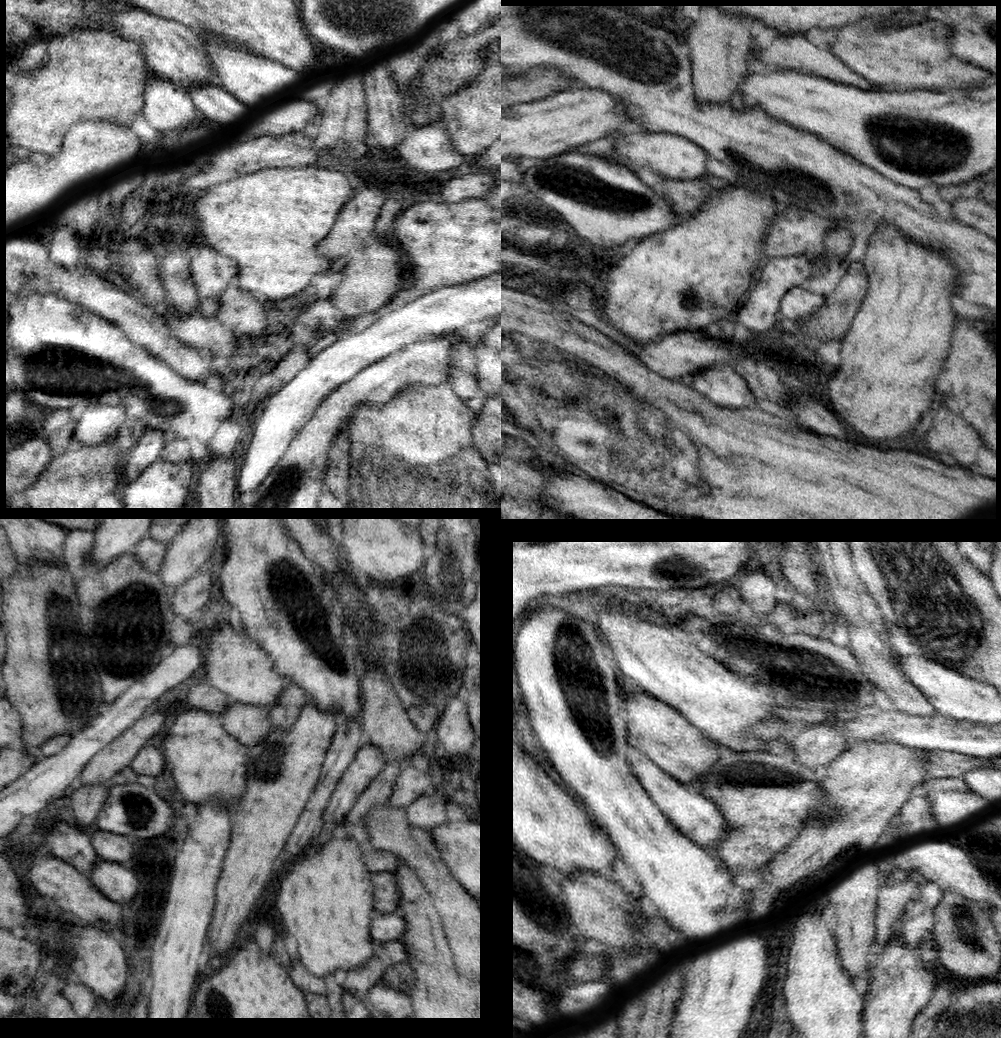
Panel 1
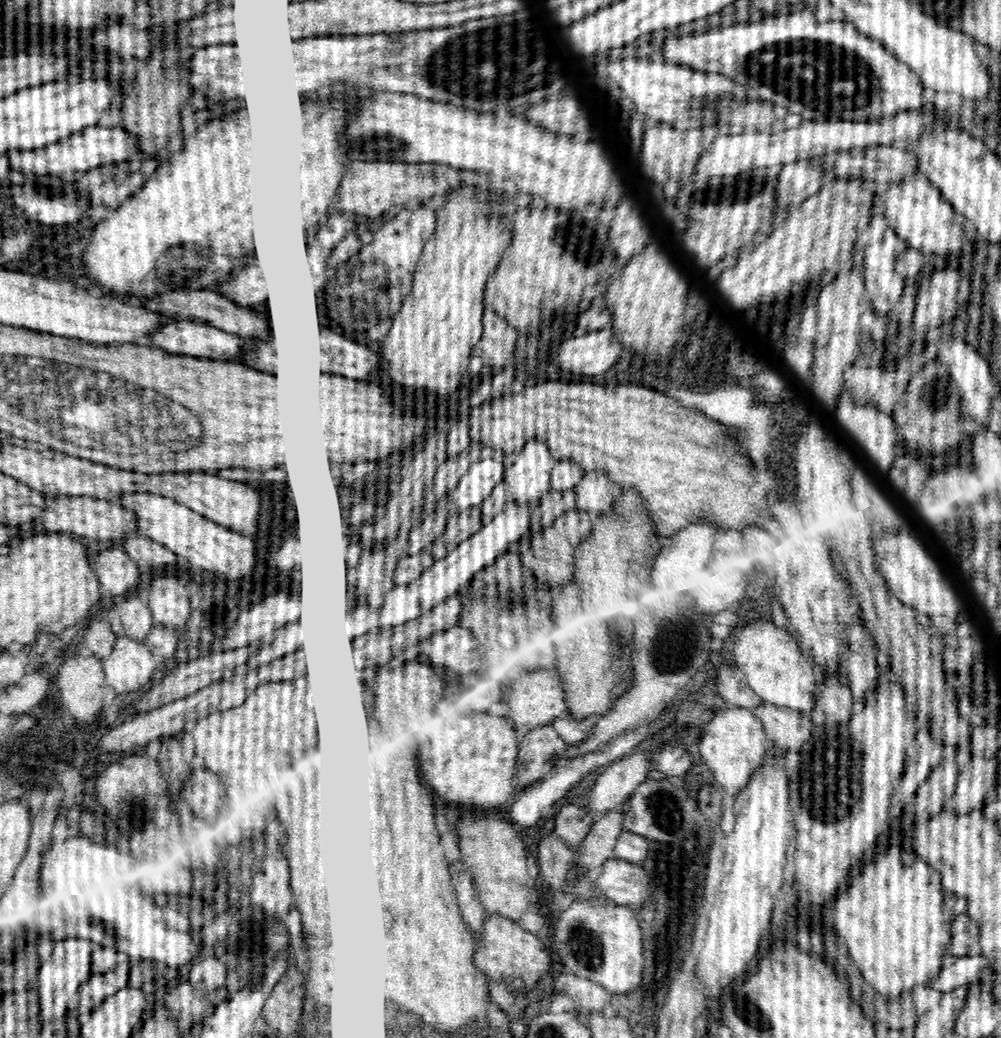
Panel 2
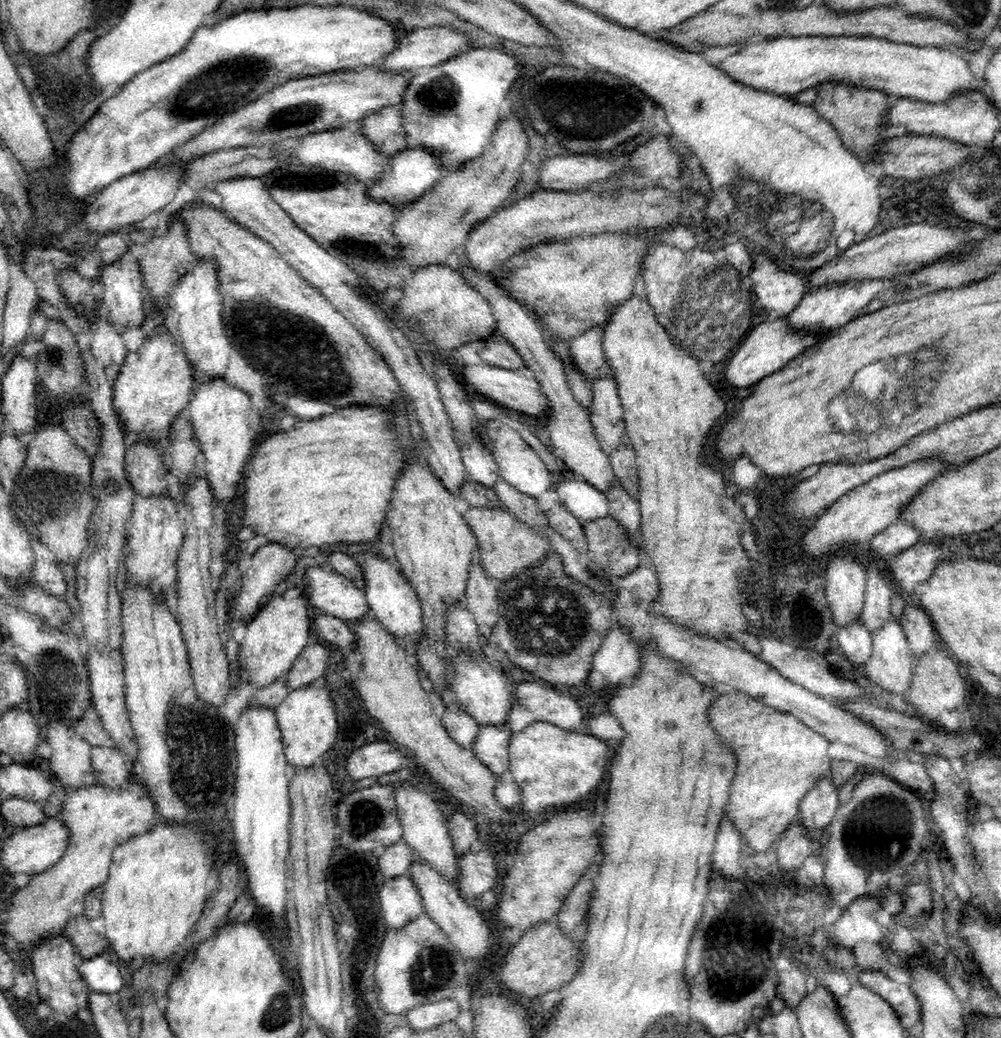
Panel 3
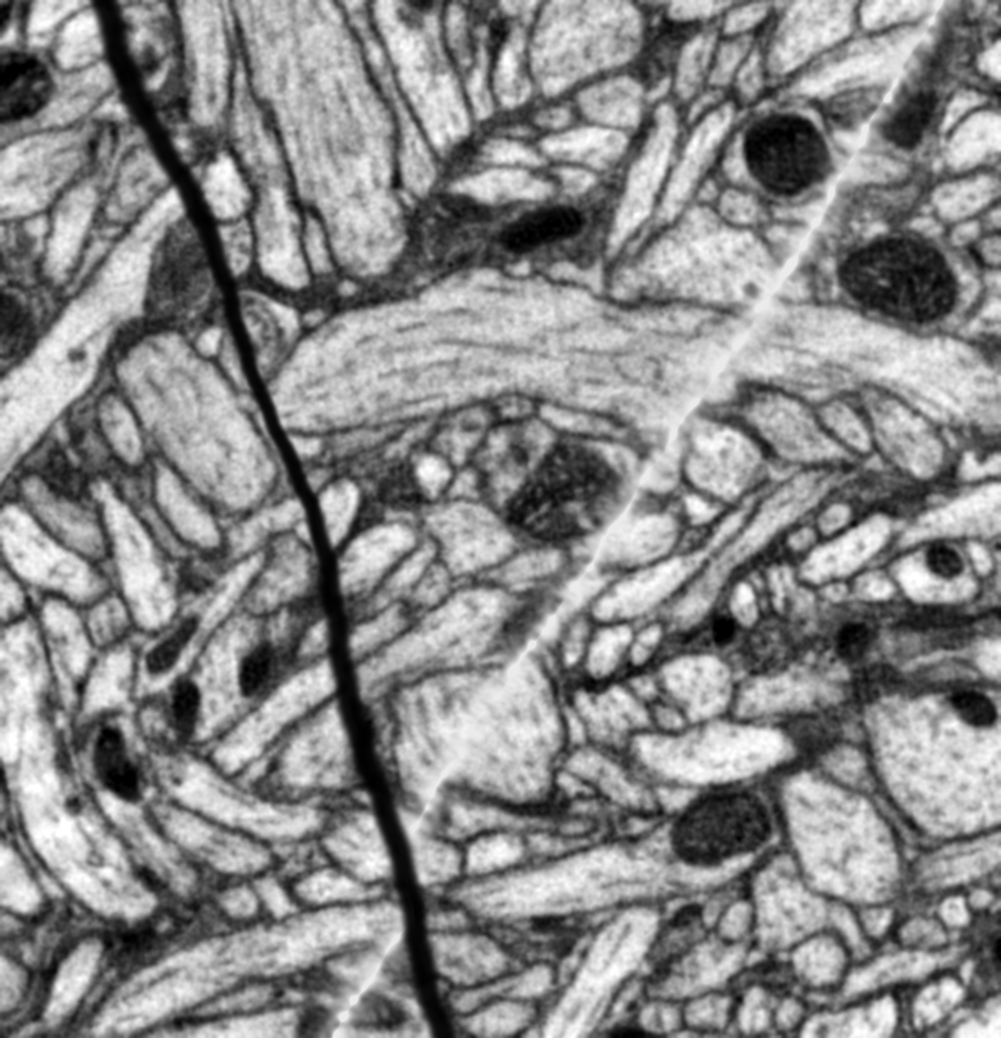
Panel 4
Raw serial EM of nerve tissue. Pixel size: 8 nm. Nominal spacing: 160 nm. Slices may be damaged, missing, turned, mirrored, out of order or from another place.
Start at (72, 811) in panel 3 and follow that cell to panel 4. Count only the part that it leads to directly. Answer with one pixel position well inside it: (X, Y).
(787, 912)

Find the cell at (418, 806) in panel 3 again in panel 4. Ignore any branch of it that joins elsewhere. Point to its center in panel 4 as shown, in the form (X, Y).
(838, 558)

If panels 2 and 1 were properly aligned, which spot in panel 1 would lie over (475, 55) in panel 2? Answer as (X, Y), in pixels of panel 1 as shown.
(888, 127)

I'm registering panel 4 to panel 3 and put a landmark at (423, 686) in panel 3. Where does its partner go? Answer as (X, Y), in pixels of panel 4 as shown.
(681, 582)

